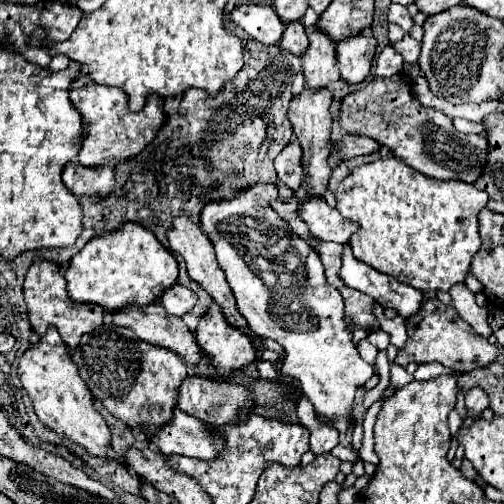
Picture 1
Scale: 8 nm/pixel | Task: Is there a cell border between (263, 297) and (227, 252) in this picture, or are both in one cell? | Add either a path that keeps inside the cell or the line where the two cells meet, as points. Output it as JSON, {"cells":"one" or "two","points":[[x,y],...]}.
{"cells":"one","points":[[245,276]]}

